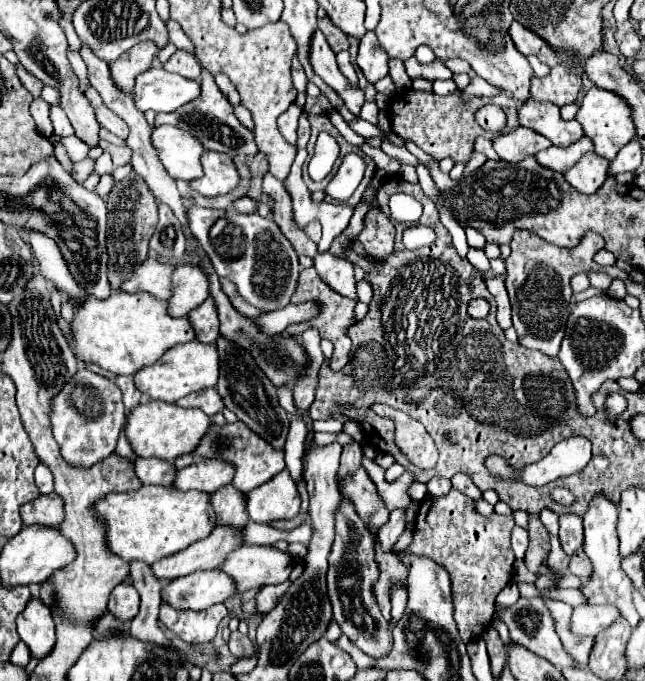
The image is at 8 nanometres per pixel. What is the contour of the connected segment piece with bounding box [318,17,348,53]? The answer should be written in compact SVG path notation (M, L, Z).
M328 17L318 19L318 29L324 33L324 37L326 37L326 41L334 53L348 49L348 35L344 35Z

